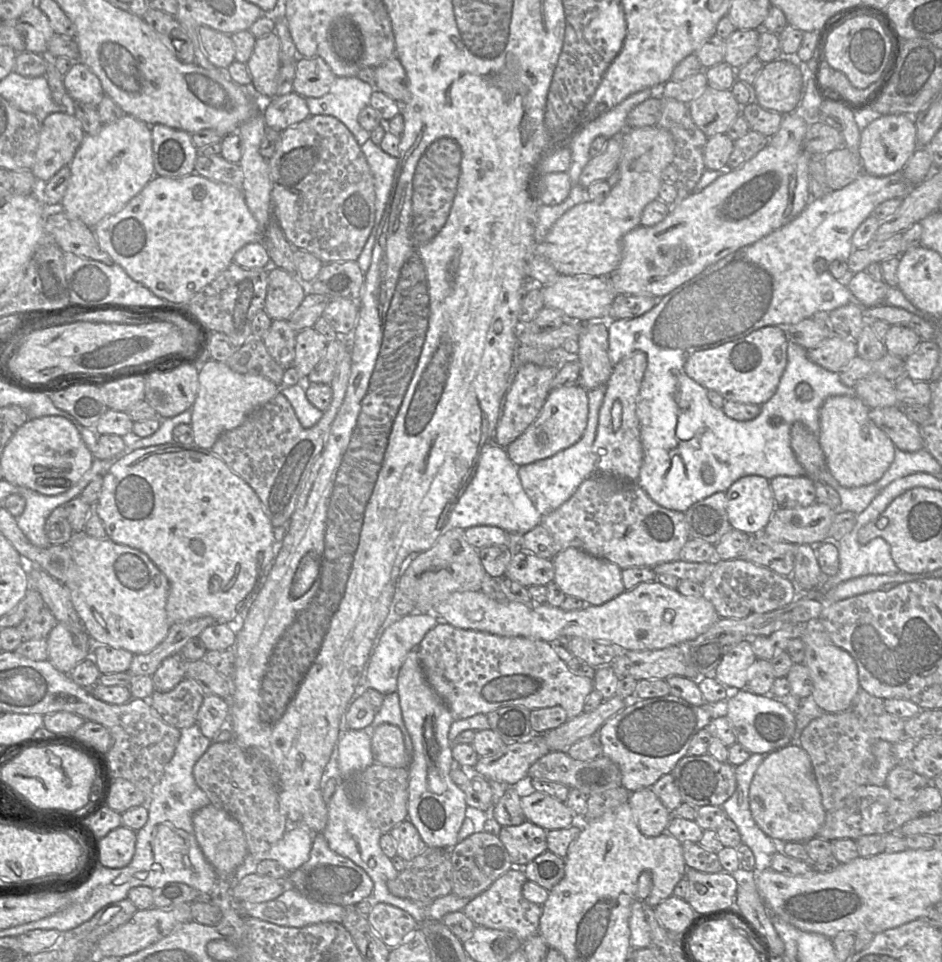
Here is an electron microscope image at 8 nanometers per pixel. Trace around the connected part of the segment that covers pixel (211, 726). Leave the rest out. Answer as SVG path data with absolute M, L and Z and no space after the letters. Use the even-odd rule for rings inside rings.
M206 695L197 713L196 724L202 734L212 740L223 722L229 718L229 700L217 695Z

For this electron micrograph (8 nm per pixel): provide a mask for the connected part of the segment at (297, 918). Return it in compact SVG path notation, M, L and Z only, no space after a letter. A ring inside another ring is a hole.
M290 885L273 900L235 903L243 916L284 927L300 928L324 922L341 923L345 915L345 907L310 901Z

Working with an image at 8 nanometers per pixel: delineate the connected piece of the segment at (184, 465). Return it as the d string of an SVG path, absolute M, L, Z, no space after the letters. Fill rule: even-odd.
M165 443L135 449L116 461L104 475L103 485L98 498L98 515L109 539L113 542L136 548L145 553L157 568L167 577L170 590L166 603L166 613L171 625L194 618L211 616L216 623L233 624L243 616L243 611L251 605L266 582L266 568L274 559L274 527L266 514L264 506L252 487L211 449L192 444Z

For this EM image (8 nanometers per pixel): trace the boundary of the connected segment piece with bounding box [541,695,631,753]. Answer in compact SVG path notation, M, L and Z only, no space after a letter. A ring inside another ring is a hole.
M614 695L603 701L595 710L588 713L583 712L541 735L544 735L550 751L567 753L569 747L574 743L586 737L598 735L605 722L624 709L630 701Z

